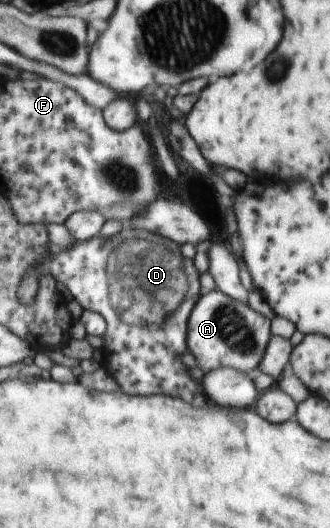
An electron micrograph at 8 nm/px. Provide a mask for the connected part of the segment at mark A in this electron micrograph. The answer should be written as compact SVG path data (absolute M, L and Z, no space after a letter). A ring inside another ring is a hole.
M214 288L195 300L187 318L186 343L196 365L203 373L217 368L233 368L248 375L248 372L263 358L264 346L270 338L270 322L248 307L246 302L237 301Z

